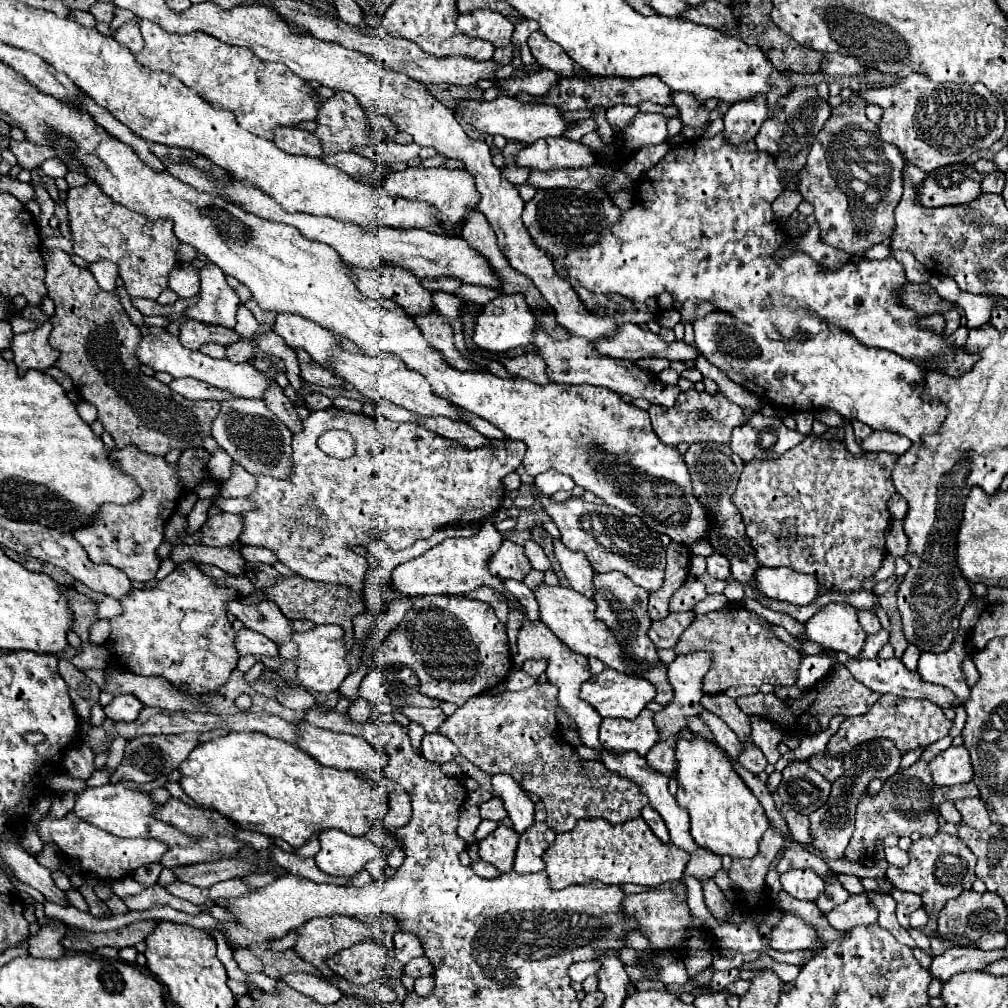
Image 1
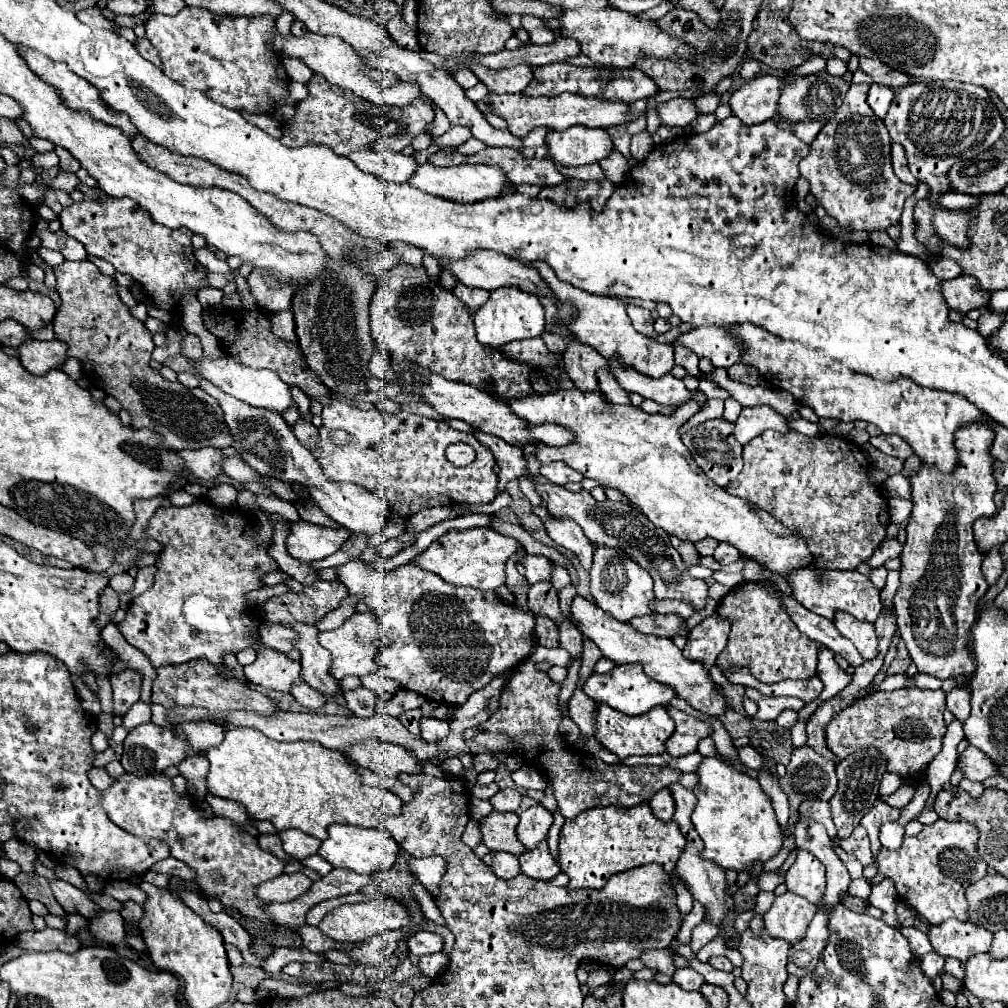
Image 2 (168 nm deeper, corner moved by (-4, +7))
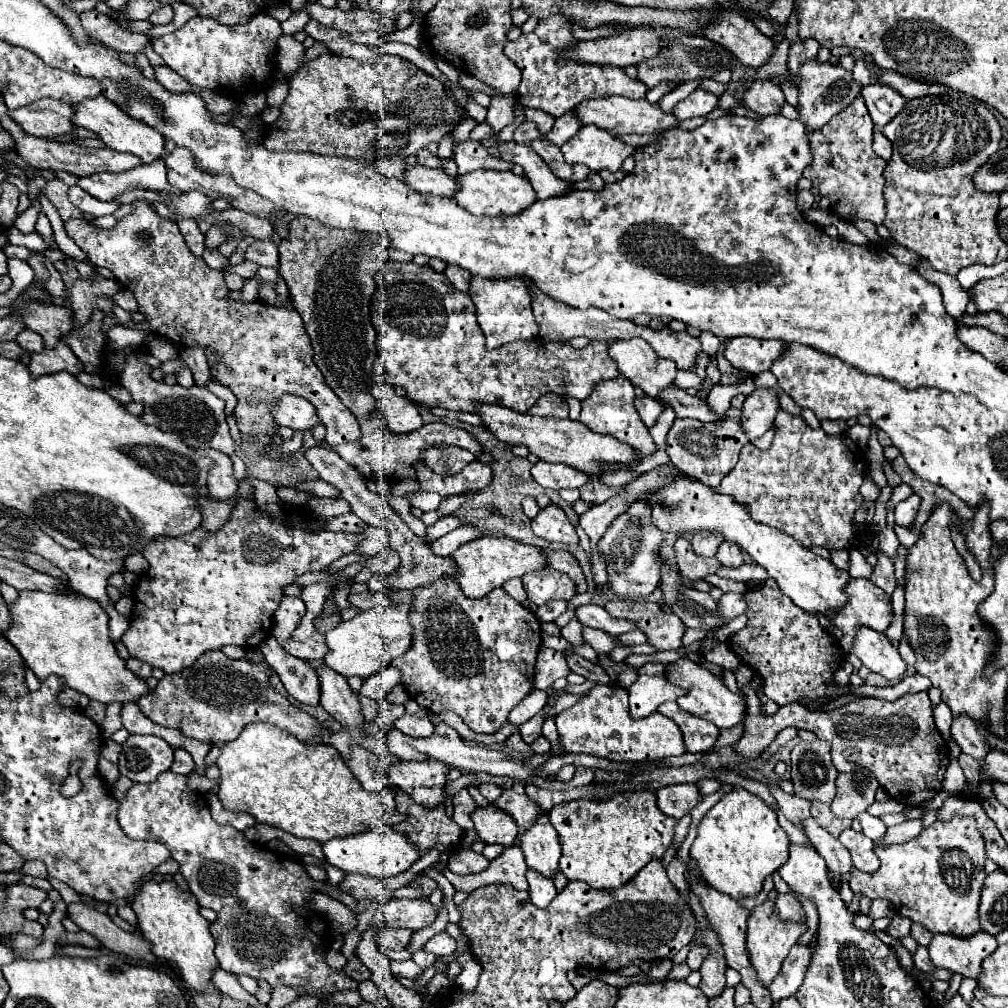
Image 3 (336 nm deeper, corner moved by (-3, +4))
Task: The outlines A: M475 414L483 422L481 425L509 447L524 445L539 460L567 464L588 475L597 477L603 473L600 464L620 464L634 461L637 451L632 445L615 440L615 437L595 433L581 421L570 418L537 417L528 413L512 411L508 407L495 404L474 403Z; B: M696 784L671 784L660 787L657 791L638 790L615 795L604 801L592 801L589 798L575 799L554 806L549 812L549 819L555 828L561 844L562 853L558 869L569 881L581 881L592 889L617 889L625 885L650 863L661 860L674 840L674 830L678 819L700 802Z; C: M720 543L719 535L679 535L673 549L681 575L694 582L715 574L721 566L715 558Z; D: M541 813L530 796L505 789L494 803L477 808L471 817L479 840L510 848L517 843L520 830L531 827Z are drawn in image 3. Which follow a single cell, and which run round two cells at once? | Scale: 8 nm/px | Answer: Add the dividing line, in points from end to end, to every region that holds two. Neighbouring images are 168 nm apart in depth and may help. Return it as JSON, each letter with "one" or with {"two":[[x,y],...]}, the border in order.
{"A":"one","B":{"two":[[655,792],[656,806],[668,816],[677,819]]},"C":{"two":[[689,537],[692,548],[699,555],[706,557],[714,556]]},"D":{"two":[[491,804],[504,810],[520,829]]}}

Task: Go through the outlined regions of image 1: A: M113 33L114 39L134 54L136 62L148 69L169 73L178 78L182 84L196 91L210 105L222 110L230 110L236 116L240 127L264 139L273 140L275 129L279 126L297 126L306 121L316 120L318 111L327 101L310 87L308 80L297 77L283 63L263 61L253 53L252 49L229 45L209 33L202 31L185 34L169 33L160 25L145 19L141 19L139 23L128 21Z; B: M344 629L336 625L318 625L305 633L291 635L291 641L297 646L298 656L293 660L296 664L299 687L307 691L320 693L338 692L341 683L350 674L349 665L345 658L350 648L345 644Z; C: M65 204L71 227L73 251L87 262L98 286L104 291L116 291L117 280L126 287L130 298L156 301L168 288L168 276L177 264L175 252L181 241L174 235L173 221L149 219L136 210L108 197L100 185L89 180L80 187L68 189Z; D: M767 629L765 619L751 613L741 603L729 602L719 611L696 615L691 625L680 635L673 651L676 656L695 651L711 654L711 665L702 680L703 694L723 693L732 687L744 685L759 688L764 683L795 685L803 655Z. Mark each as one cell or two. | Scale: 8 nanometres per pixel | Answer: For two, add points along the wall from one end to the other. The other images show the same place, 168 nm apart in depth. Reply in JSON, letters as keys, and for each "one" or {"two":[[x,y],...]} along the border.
{"A":{"two":[[139,23],[138,28],[144,44],[134,54]]},"B":"one","C":{"two":[[87,262],[92,262],[99,258],[107,258],[117,266],[120,278]]},"D":"one"}

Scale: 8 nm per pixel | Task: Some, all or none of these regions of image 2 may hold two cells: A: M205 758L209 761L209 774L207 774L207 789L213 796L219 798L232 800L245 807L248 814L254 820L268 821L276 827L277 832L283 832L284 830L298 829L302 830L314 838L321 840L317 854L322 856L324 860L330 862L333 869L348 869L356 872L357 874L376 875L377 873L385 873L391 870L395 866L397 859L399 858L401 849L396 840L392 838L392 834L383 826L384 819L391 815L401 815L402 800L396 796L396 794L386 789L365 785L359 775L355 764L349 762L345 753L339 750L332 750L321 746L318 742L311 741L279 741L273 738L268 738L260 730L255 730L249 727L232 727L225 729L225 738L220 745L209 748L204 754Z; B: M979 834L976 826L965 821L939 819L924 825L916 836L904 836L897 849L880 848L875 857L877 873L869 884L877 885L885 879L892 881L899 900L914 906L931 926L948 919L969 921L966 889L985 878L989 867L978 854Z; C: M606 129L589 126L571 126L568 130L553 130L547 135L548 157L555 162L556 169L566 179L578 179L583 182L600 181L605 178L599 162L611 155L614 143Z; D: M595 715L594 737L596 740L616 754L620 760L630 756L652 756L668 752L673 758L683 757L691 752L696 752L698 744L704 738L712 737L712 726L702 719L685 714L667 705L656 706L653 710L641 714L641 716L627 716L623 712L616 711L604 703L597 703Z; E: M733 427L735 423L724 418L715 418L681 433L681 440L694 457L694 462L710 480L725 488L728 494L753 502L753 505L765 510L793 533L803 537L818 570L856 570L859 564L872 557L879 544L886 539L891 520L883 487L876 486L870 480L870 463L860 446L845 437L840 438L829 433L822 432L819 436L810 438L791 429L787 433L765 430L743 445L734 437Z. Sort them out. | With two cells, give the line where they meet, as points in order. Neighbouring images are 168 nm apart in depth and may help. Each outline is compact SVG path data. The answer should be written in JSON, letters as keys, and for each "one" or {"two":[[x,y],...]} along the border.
{"A":{"two":[[382,825],[359,827],[348,823],[332,823],[326,829],[326,836],[322,841]]},"B":"one","C":{"two":[[555,163],[559,162],[564,166],[578,166],[592,162],[598,163]]},"D":{"two":[[665,706],[665,710],[674,723],[674,728],[665,742],[665,749],[667,751]]},"E":{"two":[[743,445],[741,451],[741,470],[725,488]]}}

